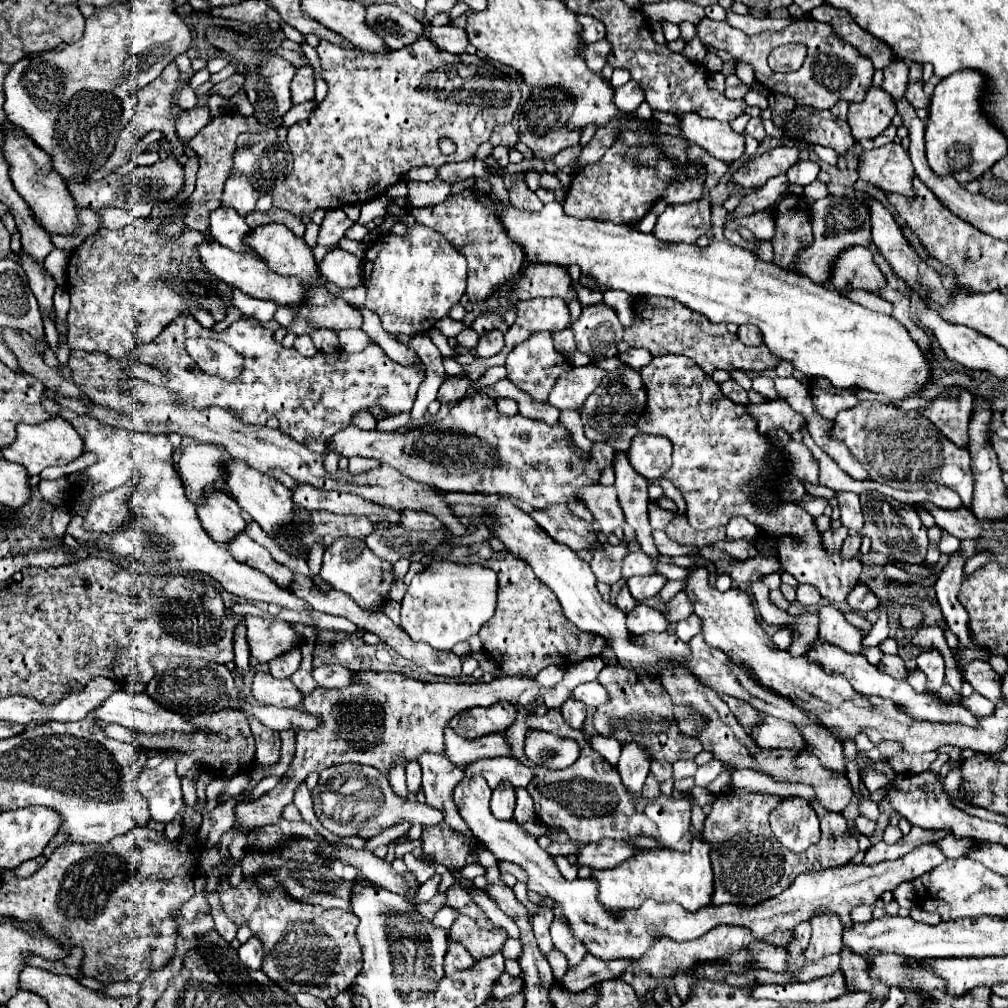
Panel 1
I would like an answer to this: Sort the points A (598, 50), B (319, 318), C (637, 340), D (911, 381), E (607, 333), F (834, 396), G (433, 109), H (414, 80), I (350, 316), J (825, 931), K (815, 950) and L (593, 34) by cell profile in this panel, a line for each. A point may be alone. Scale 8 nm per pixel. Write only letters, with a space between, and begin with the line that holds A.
A
B I
C
D
E
F
G H
J K
L

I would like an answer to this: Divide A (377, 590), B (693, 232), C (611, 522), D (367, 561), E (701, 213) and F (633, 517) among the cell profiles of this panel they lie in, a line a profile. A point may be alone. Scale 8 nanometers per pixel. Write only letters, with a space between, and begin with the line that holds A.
A D
B E
C
F

